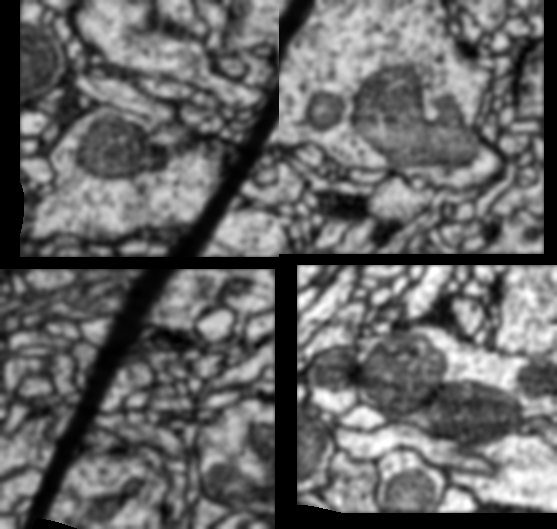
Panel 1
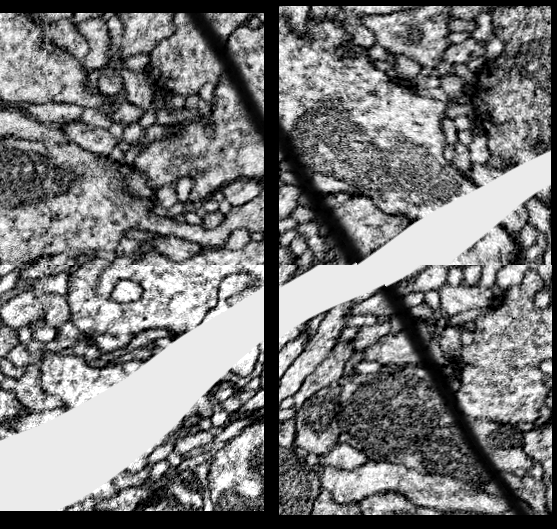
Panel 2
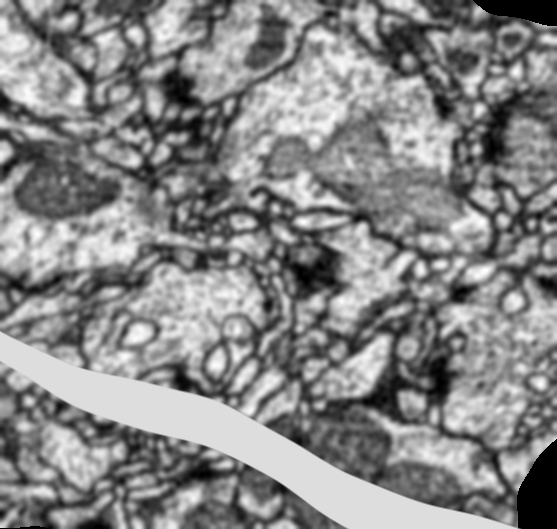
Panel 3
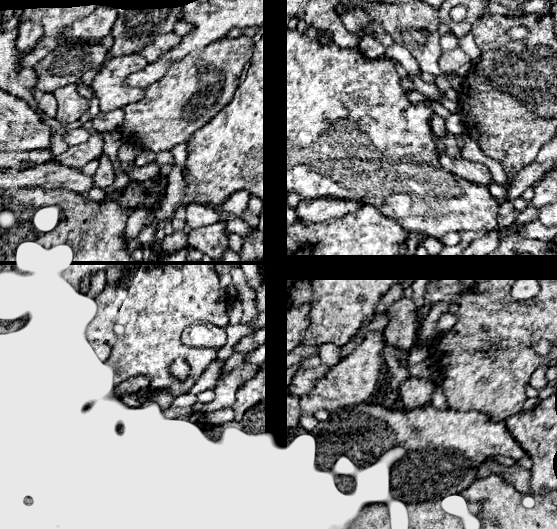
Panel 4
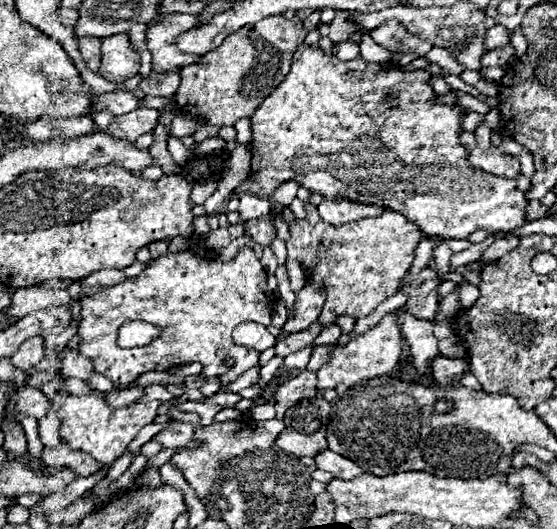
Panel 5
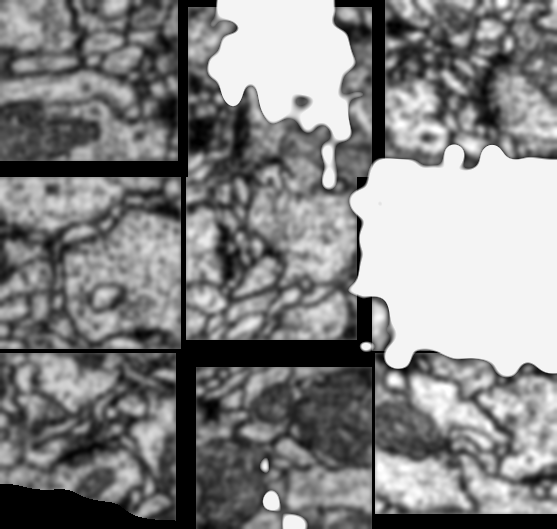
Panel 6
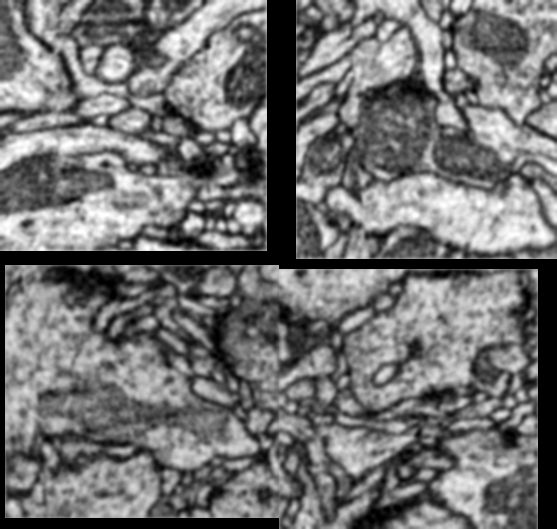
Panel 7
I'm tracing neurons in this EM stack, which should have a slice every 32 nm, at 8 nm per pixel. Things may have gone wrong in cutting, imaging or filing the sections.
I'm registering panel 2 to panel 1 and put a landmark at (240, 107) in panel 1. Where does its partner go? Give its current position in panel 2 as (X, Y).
(124, 126)

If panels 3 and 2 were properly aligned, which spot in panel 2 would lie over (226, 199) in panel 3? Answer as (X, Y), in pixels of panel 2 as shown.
(216, 174)

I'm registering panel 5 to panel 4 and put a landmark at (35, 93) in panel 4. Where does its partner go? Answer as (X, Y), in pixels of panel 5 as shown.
(77, 39)

